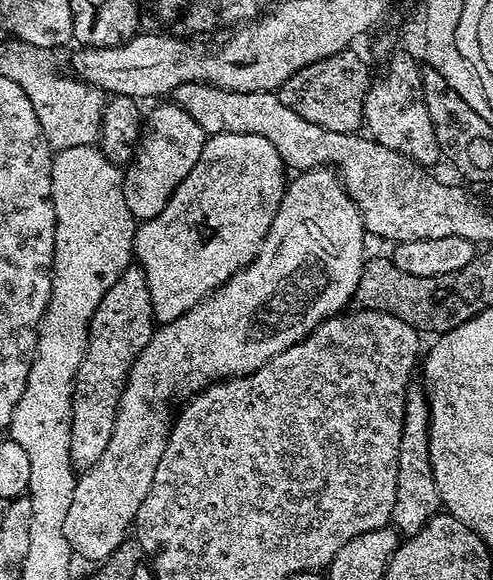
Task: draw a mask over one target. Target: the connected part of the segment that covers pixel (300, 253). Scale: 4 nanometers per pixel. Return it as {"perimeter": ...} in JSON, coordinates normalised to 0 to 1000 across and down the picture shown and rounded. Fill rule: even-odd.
{"perimeter":[[[669,288],[627,291],[592,303],[584,310],[582,326],[574,331],[574,341],[562,357],[562,371],[554,371],[554,384],[529,419],[523,440],[495,464],[485,464],[473,472],[454,491],[444,491],[422,512],[414,512],[389,533],[375,536],[375,543],[367,543],[349,553],[329,555],[308,572],[302,591],[294,591],[294,598],[282,607],[272,626],[266,628],[266,638],[258,648],[258,659],[254,660],[249,679],[237,702],[237,716],[229,729],[229,750],[221,750],[221,771],[213,771],[213,778],[205,778],[205,791],[197,791],[197,798],[189,798],[189,805],[170,809],[158,817],[152,838],[148,840],[148,867],[140,867],[140,883],[132,888],[132,909],[128,910],[132,929],[144,938],[146,955],[160,959],[162,953],[176,967],[207,971],[221,957],[229,957],[229,950],[237,950],[237,943],[247,933],[260,931],[262,914],[274,903],[278,874],[286,874],[294,853],[302,853],[302,833],[310,833],[310,812],[318,812],[318,798],[327,798],[327,784],[335,784],[335,771],[339,769],[339,759],[347,748],[351,731],[351,712],[339,707],[347,698],[347,691],[363,691],[361,695],[377,693],[381,688],[394,684],[398,678],[412,676],[420,666],[432,664],[440,657],[456,657],[462,650],[493,650],[501,643],[521,640],[540,622],[554,619],[562,612],[570,612],[570,605],[594,598],[606,588],[625,586],[637,576],[631,572],[661,547],[671,547],[677,540],[692,538],[704,524],[708,528],[714,524],[720,503],[724,502],[724,488],[732,481],[732,467],[736,466],[740,448],[736,409],[740,410],[740,397],[736,391],[734,366],[716,350],[712,338],[704,334],[704,324],[688,310],[688,302],[677,291]]]}

